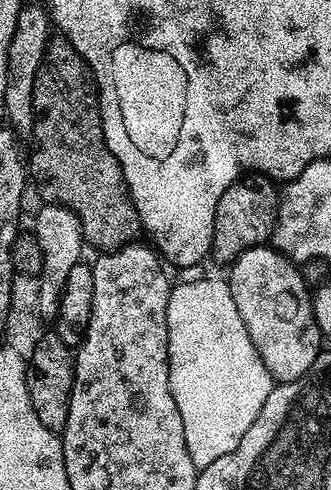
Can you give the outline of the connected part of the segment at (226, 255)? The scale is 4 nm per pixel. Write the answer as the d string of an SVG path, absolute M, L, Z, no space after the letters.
M264 178L259 181L260 188L252 184L237 182L227 188L216 207L214 218L213 257L231 262L251 248L267 245L276 228L276 209L280 207L281 189L273 181Z

